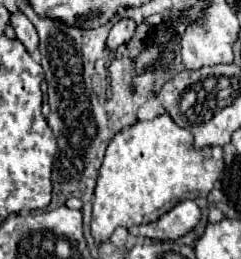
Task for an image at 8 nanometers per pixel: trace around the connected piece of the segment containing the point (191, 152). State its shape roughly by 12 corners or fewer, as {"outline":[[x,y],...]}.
{"outline":[[169,114],[109,142],[93,238],[207,196],[221,146]]}

